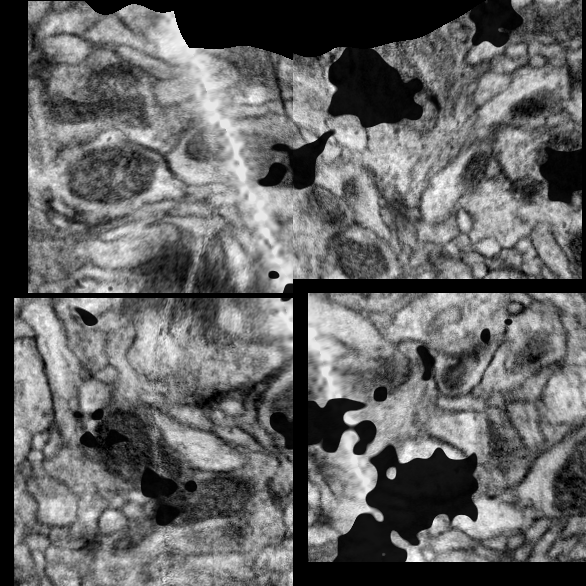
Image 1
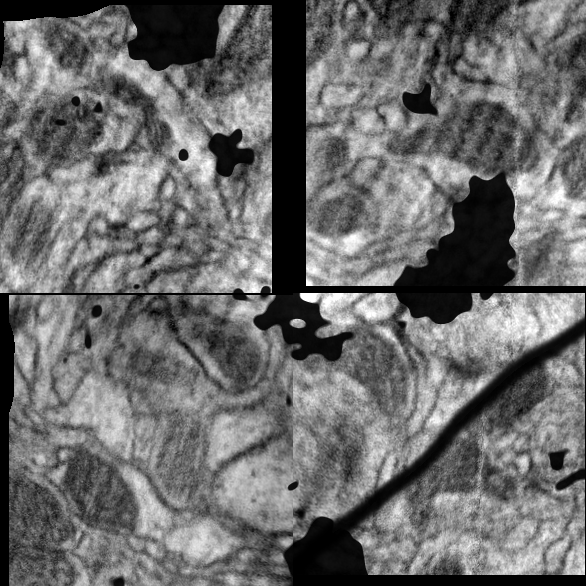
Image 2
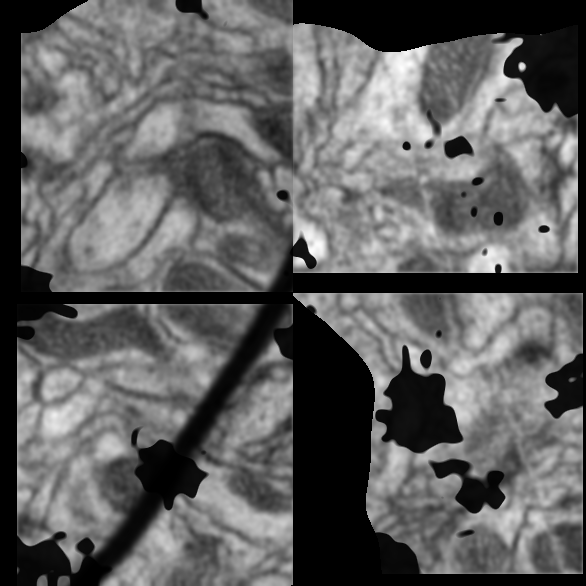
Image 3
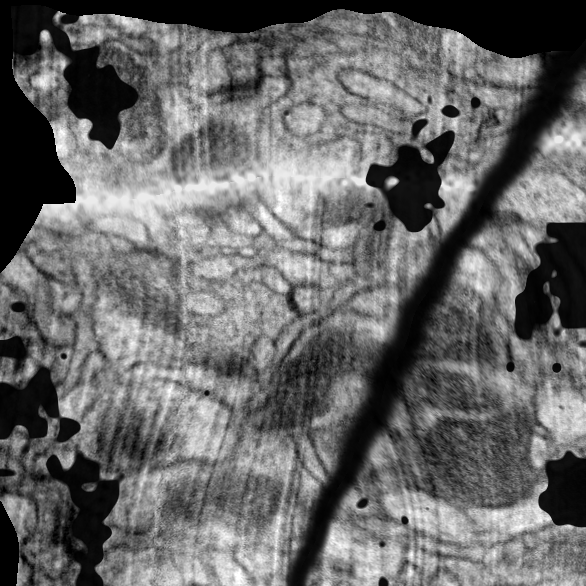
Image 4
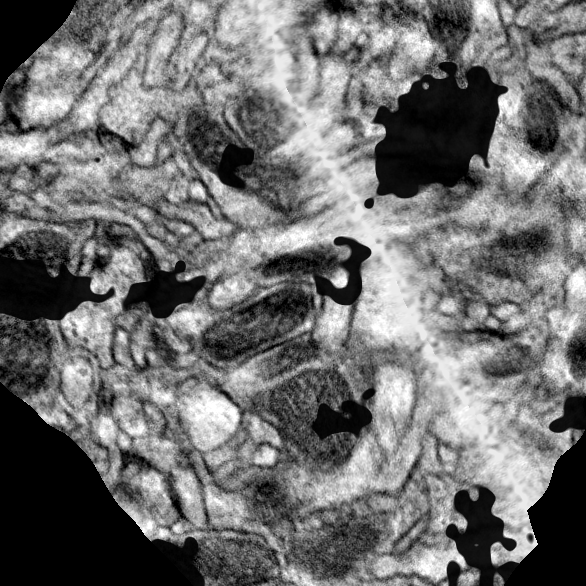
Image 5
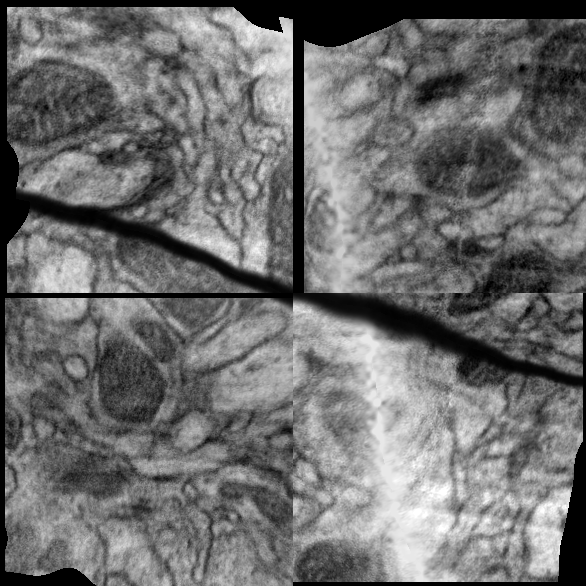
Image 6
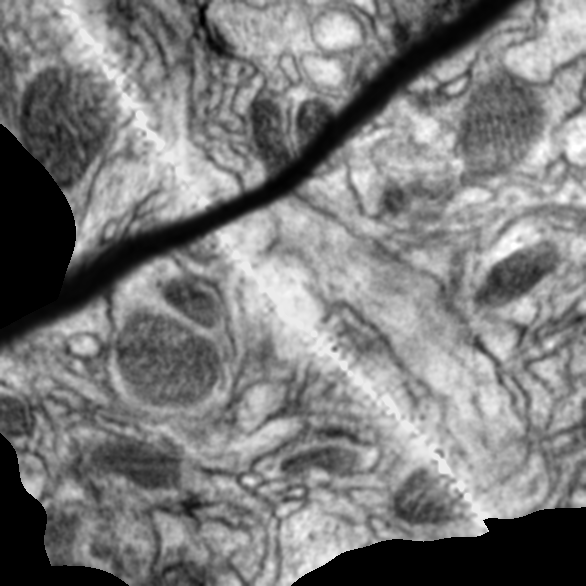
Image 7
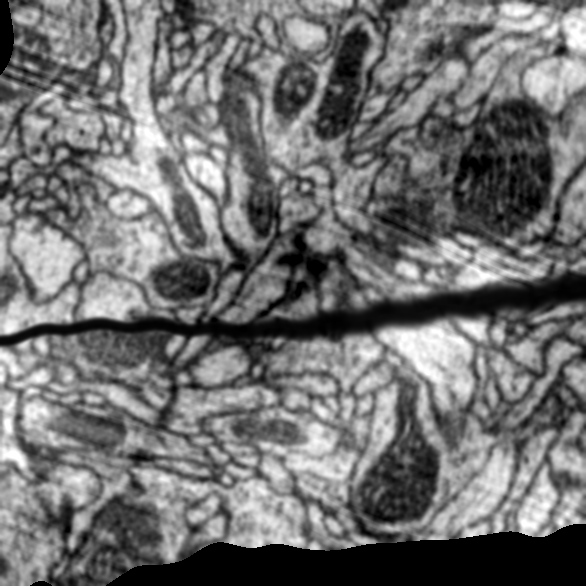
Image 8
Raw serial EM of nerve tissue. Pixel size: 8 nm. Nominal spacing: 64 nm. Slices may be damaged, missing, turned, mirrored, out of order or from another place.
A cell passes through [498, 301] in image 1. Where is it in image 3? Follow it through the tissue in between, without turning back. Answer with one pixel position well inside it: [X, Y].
[207, 373]

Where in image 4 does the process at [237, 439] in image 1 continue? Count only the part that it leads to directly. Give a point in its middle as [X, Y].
[234, 391]

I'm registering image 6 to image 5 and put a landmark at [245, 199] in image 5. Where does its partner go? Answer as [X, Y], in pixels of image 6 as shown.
[264, 233]

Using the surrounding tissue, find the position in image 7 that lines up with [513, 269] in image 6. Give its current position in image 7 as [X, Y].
[489, 106]

